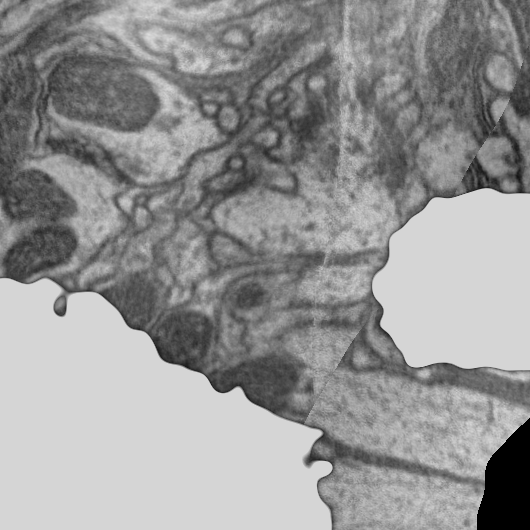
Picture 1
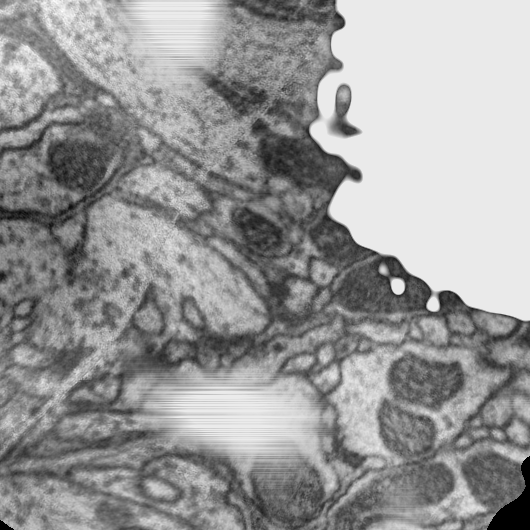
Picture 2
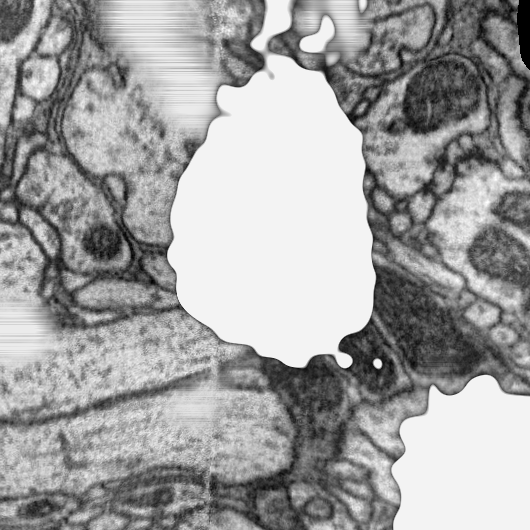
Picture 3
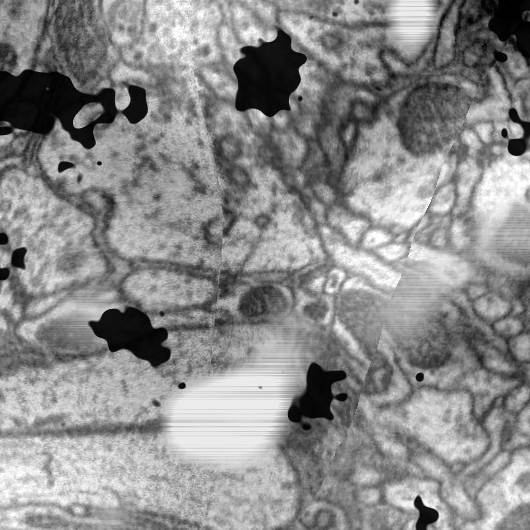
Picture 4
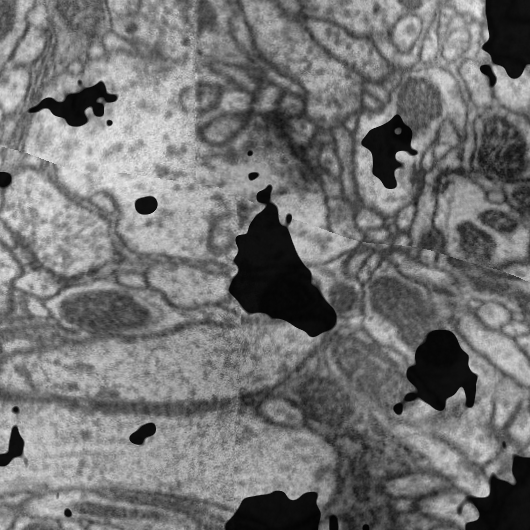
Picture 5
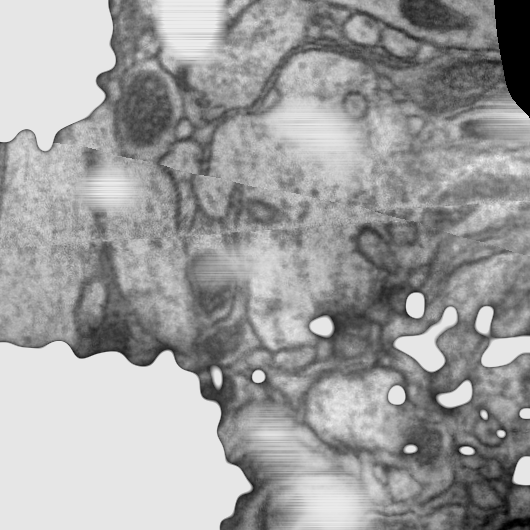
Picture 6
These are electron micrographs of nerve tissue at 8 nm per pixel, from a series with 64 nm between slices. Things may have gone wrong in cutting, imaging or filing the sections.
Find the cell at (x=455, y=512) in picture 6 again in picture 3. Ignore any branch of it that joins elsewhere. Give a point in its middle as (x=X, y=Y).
(x=498, y=68)

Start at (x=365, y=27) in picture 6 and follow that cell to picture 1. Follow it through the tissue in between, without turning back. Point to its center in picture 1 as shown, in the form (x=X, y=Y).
(x=496, y=155)

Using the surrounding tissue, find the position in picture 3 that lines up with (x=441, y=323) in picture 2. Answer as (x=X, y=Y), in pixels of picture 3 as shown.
(x=489, y=323)

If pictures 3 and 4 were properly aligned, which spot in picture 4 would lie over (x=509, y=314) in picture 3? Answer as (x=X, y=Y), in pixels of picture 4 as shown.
(x=519, y=307)

